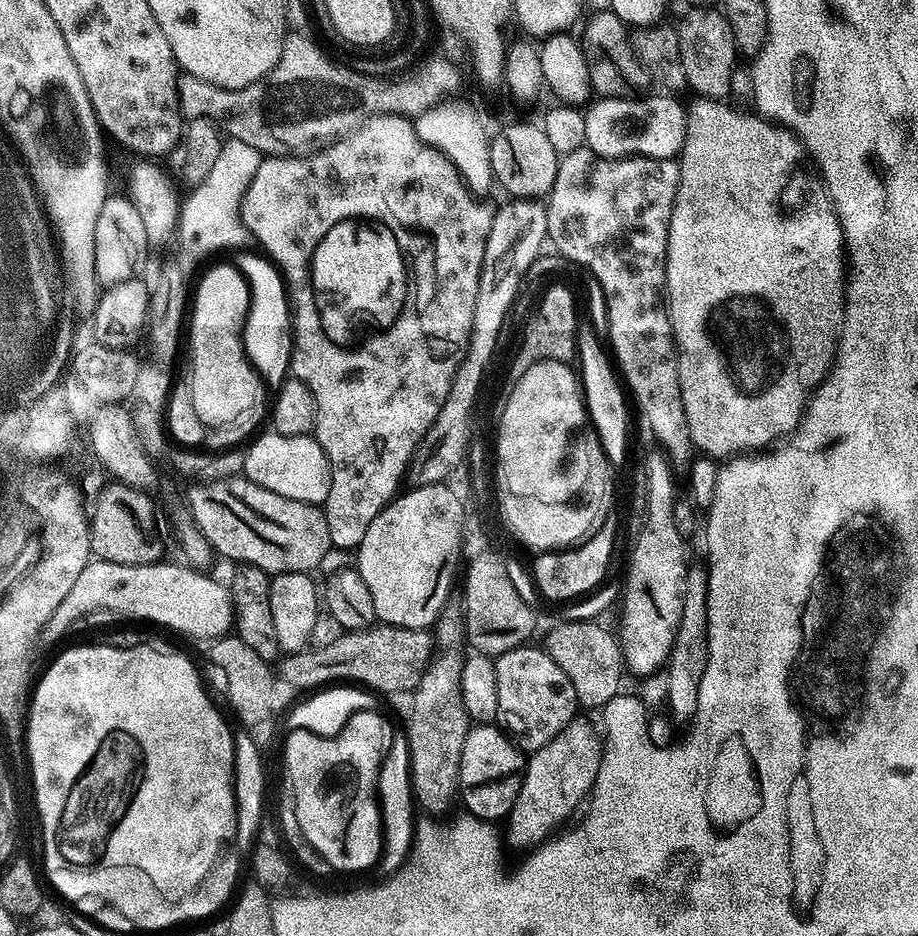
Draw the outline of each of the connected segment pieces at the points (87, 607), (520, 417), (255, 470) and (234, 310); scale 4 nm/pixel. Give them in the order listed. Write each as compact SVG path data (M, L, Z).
M92 558L75 580L74 586L67 591L58 608L47 624L47 635L60 636L75 620L88 616L101 608L104 612L117 612L120 616L129 616L132 620L149 620L152 624L161 624L164 628L173 628L184 636L193 636L196 640L211 642L227 636L233 631L236 618L236 605L232 602L232 593L224 588L212 576L206 575L195 567L180 564L157 562L148 565L119 565L102 559Z
M543 360L510 384L505 395L505 408L494 428L496 433L496 464L500 467L503 487L512 495L538 498L544 503L569 503L588 480L588 448L580 431L586 428L586 411L581 381L568 364Z
M271 430L265 432L265 436L257 435L251 441L253 444L247 445L243 475L266 490L274 490L274 494L282 494L282 498L323 505L326 494L330 494L332 475L330 462L315 435L283 436Z
M231 263L216 264L200 280L190 300L190 318L192 314L192 329L187 329L186 342L192 351L192 373L187 377L190 382L190 394L194 394L194 410L198 418L202 418L205 428L223 426L226 422L239 418L241 413L257 407L256 399L260 396L262 379L255 366L248 360L244 348L244 321L249 310L249 288L244 276Z

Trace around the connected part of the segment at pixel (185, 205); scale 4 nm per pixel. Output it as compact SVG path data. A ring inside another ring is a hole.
M228 138L223 141L215 165L211 167L210 174L205 180L193 187L188 193L189 196L183 197L179 205L179 225L178 239L180 238L179 247L185 252L189 252L196 258L208 256L211 252L220 252L223 248L232 248L231 250L240 250L245 247L244 243L249 243L250 234L246 230L244 223L240 221L240 199L244 196L244 191L248 186L254 174L258 170L262 159L262 153L254 150L254 146L246 146L246 142Z

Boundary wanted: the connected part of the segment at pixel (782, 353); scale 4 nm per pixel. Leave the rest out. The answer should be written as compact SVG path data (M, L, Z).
M707 98L695 102L697 104L693 108L687 109L685 142L678 155L680 185L668 223L668 253L664 263L666 311L672 327L672 342L676 346L682 410L686 410L686 426L693 449L708 458L736 458L741 454L755 453L758 450L755 448L764 448L775 440L783 441L800 427L809 401L836 362L850 272L846 267L846 241L836 205L828 197L824 181L810 167L810 157L804 149L803 140L799 140L789 128L781 128L763 116L751 111L748 113L748 110L741 110L731 103Z

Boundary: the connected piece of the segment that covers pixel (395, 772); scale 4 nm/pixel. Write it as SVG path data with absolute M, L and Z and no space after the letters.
M398 734L380 764L377 799L381 814L382 847L378 861L382 875L389 876L404 864L405 858L412 850L415 835L416 814L414 814L414 797L411 786L411 768L409 766L408 740Z

